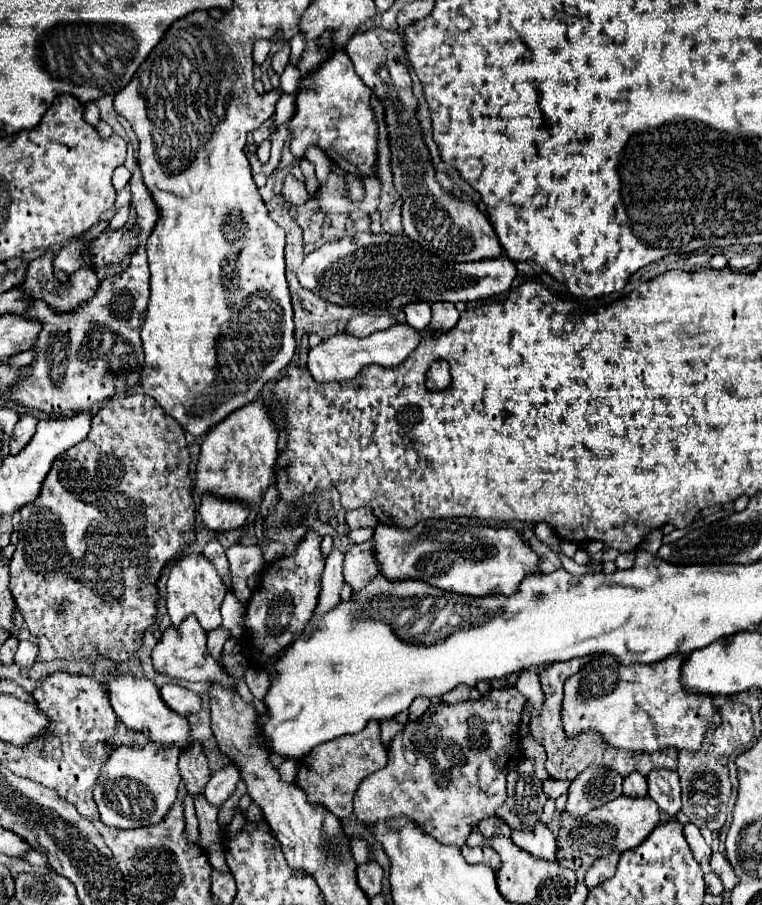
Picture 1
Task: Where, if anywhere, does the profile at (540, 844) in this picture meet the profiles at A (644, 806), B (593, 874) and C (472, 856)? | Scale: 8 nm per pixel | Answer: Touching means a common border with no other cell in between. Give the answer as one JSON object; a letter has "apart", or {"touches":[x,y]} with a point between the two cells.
{"A":{"touches":[556,849]},"B":"apart","C":"apart"}

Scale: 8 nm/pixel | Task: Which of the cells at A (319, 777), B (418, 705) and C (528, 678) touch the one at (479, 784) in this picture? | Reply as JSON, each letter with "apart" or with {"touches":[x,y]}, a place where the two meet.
{"A":{"touches":[366,777]},"B":{"touches":[421,714]},"C":{"touches":[521,694]}}

